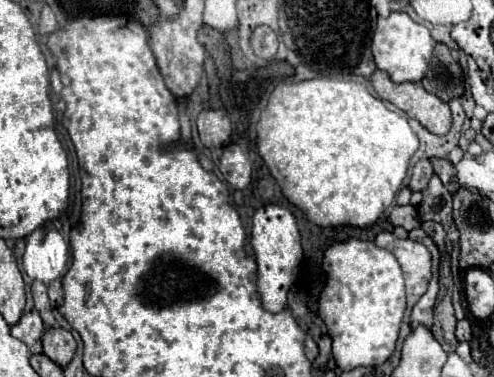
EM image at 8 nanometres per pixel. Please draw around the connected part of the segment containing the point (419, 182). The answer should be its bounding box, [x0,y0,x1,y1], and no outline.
[409,159,433,191]

